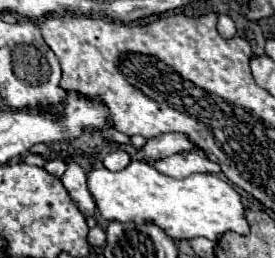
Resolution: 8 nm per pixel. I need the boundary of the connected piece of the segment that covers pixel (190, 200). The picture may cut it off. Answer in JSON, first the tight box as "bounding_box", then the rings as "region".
{"bounding_box":[88,160,250,242],"region":[[[132,160],[120,172],[110,172],[106,168],[92,170],[88,174],[88,188],[90,188],[90,194],[96,200],[96,206],[98,206],[100,214],[106,220],[120,220],[120,222],[130,222],[132,220],[136,224],[154,222],[156,226],[160,226],[174,240],[182,240],[182,238],[192,240],[192,238],[204,236],[212,242],[216,242],[218,238],[222,238],[224,232],[238,232],[238,234],[250,232],[250,224],[246,220],[246,208],[242,204],[242,196],[238,194],[238,190],[228,180],[222,180],[218,174],[192,174],[188,178],[178,180],[178,178],[160,174],[156,168],[152,168],[146,162]]]}

